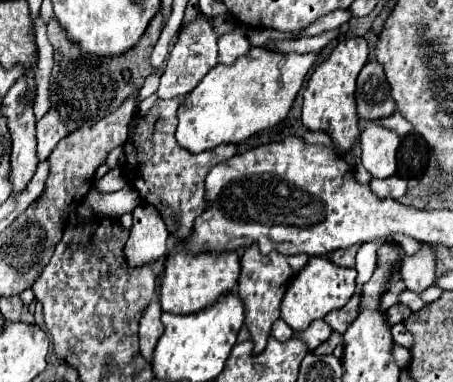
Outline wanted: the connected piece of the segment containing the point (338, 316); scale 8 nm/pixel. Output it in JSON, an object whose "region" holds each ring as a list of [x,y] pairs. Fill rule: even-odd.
{"region":[[[354,295],[352,301],[348,301],[342,309],[336,309],[334,313],[328,313],[328,315],[324,317],[324,321],[326,321],[334,331],[344,333],[344,331],[348,329],[348,325],[354,321],[356,313],[358,313],[358,295]]]}

